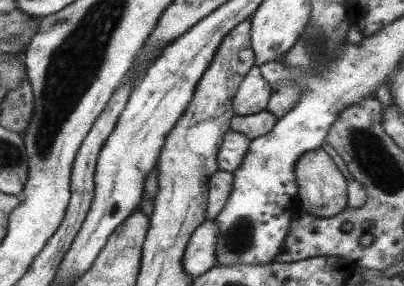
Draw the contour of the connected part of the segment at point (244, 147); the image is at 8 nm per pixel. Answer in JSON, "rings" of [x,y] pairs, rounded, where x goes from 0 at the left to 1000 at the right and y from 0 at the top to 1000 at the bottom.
{"rings":[[[564,451],[552,476],[535,566],[542,594],[574,605],[599,580],[601,552],[611,535],[619,486],[587,458]]]}

